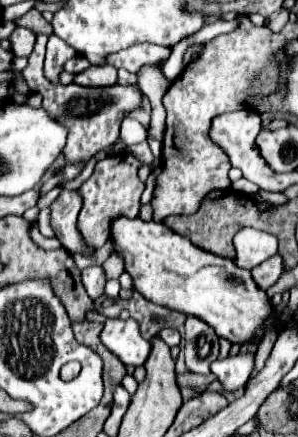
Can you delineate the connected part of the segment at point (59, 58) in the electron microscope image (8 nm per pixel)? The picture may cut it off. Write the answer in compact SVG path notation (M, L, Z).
M51 35L47 42L47 57L45 57L45 75L49 81L59 81L59 73L61 67L67 59L75 57L75 49L71 49L71 45L67 45L63 39Z

